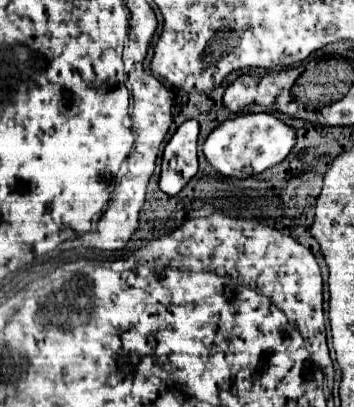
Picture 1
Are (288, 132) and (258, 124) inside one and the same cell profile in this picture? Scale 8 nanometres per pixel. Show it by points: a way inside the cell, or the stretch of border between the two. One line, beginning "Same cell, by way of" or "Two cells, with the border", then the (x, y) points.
Same cell, by way of (279, 126)

